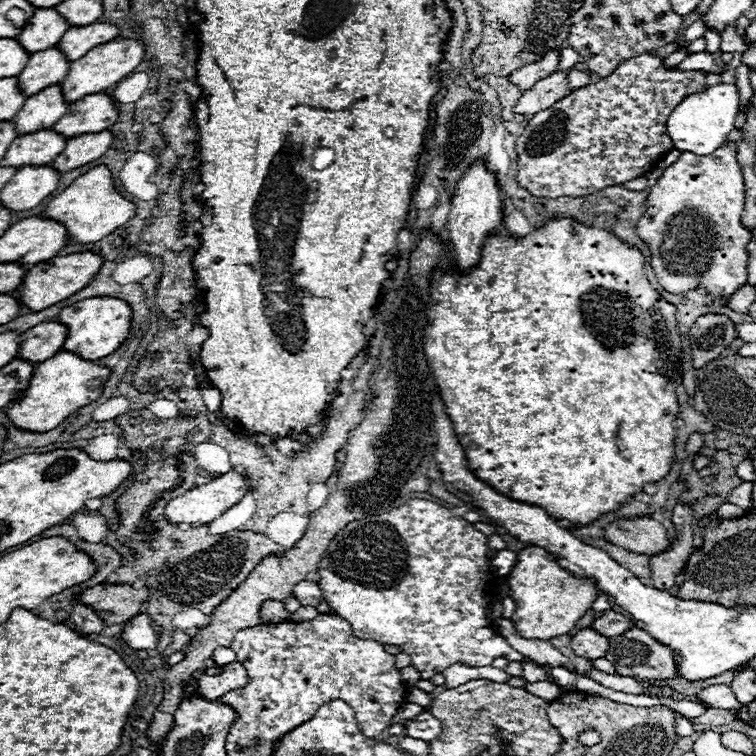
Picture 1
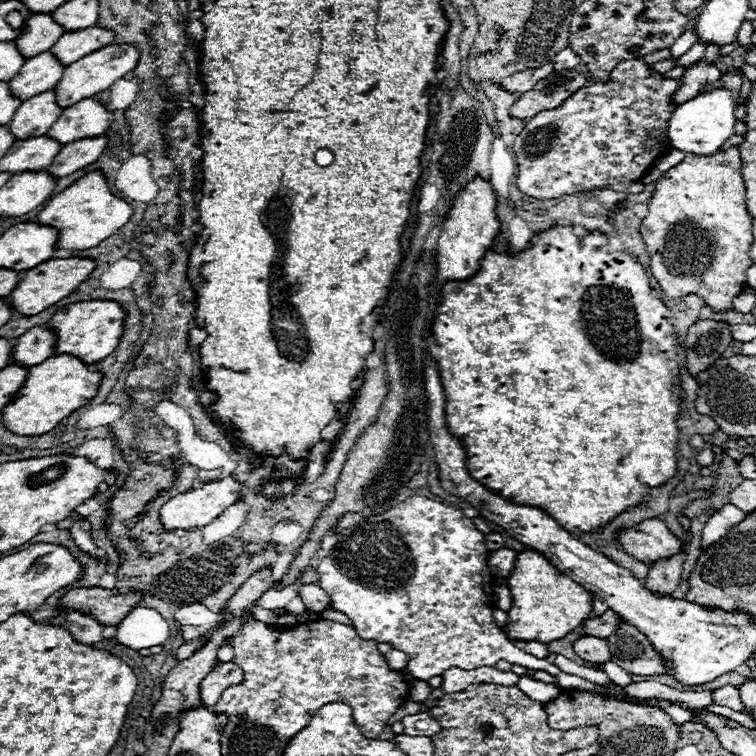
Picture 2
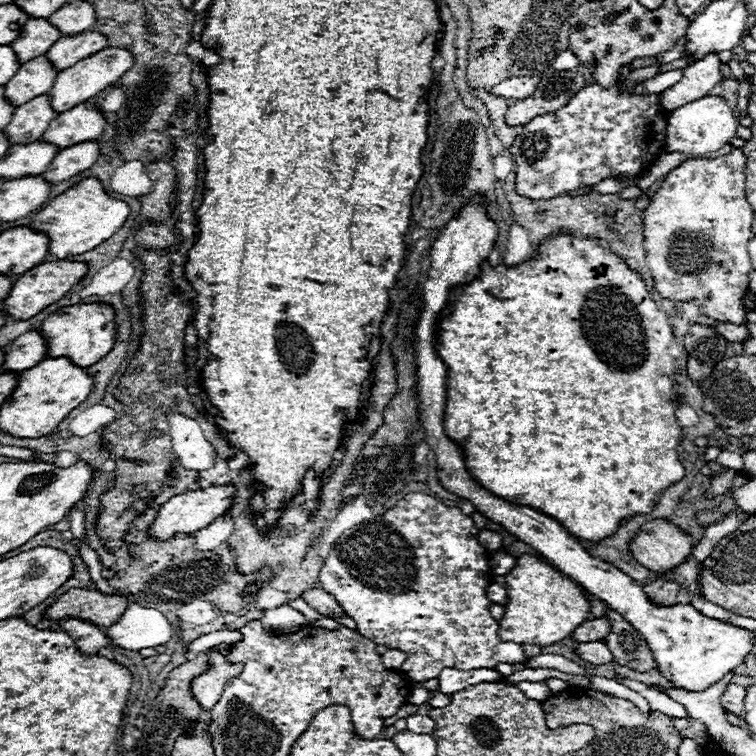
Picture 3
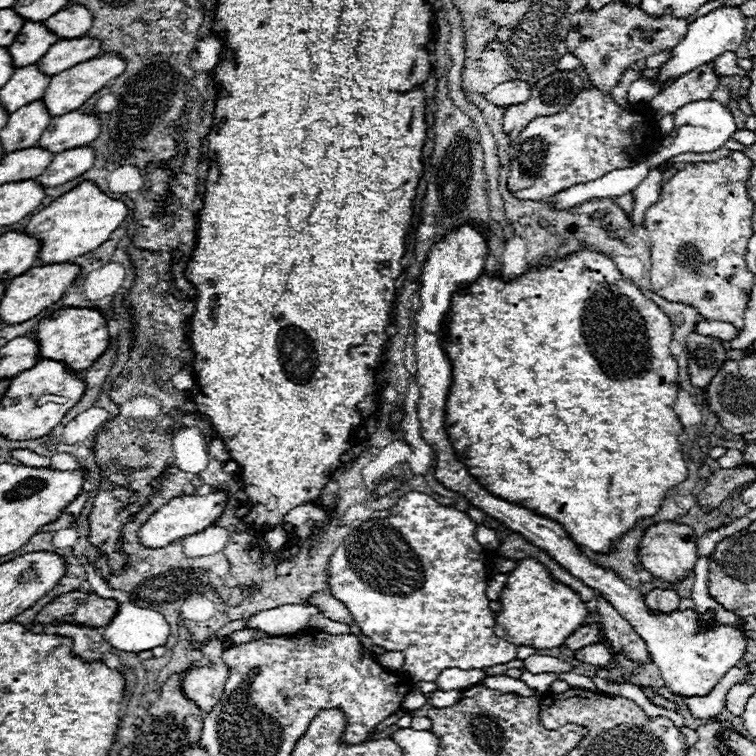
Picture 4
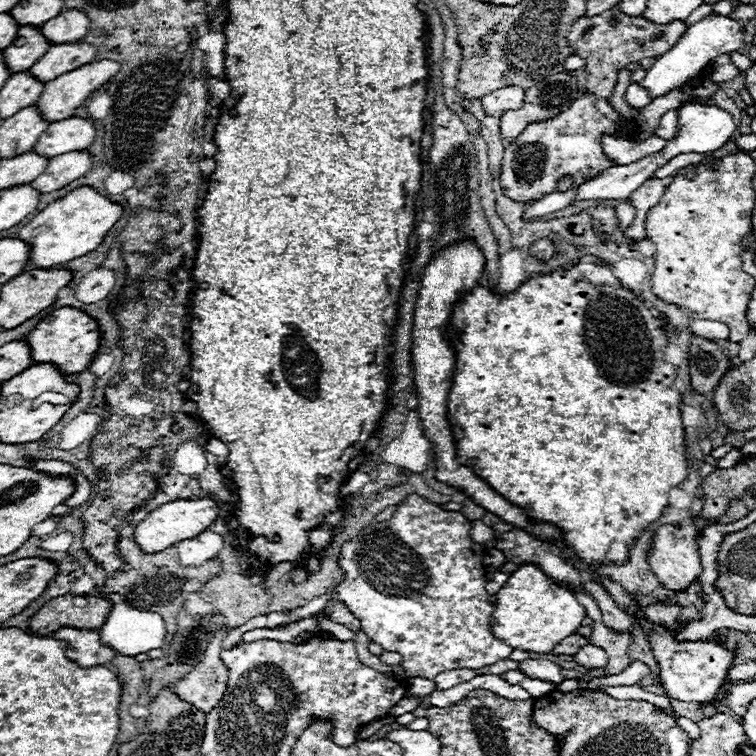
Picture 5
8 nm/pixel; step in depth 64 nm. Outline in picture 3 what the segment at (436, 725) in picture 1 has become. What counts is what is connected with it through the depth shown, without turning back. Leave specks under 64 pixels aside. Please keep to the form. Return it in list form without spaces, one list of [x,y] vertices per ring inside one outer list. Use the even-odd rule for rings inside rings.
[[[414,714],[414,716],[408,716],[406,720],[408,720],[408,730],[414,730],[414,732],[428,732],[428,734],[432,734],[434,728],[436,728],[434,720],[428,718],[428,716]]]

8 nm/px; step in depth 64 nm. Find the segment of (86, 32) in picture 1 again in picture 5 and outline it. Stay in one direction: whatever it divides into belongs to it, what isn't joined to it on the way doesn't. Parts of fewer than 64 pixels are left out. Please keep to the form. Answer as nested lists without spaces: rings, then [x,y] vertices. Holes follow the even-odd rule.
[[[86,42],[78,44],[60,44],[54,48],[48,48],[48,52],[28,70],[36,80],[50,82],[66,72],[72,72],[84,64],[90,64],[94,60],[96,48]]]

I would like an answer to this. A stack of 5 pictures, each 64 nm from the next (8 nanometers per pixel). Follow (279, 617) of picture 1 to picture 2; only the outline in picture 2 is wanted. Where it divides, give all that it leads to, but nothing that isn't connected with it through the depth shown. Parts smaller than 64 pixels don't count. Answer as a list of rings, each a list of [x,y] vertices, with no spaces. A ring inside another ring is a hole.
[[[254,607],[252,611],[253,617],[267,624],[274,624],[274,620],[278,617],[275,610],[265,609],[263,607]]]

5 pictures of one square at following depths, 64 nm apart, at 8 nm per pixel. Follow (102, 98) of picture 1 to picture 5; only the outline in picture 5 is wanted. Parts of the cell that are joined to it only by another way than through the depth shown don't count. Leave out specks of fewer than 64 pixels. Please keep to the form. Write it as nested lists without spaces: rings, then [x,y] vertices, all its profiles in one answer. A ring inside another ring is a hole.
[[[66,118],[62,122],[52,122],[46,132],[34,144],[34,152],[46,158],[54,158],[66,152],[86,150],[96,138],[96,128],[84,118]]]

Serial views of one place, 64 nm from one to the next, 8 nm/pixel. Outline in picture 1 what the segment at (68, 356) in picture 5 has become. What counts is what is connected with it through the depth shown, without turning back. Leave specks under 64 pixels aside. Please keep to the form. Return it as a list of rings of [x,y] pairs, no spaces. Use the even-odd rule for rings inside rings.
[[[100,296],[86,298],[82,302],[66,306],[56,318],[62,326],[66,324],[66,330],[68,330],[62,350],[72,352],[86,360],[98,360],[98,358],[108,356],[126,340],[128,330],[130,330],[130,316],[132,316],[132,308],[126,302],[114,300],[108,296],[106,298],[100,298]]]

